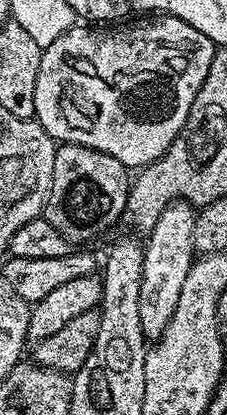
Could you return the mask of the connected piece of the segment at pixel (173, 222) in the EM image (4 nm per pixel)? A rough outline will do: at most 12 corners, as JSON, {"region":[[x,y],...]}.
{"region":[[173,201],[146,236],[141,329],[165,333],[197,258],[196,208]]}

